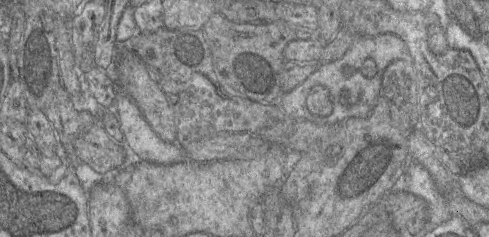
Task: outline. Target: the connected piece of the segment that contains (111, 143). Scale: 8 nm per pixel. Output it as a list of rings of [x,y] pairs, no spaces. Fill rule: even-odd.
[[[96,122],[75,141],[79,162],[90,165],[96,172],[106,176],[127,163],[127,150],[106,132],[101,122]]]

